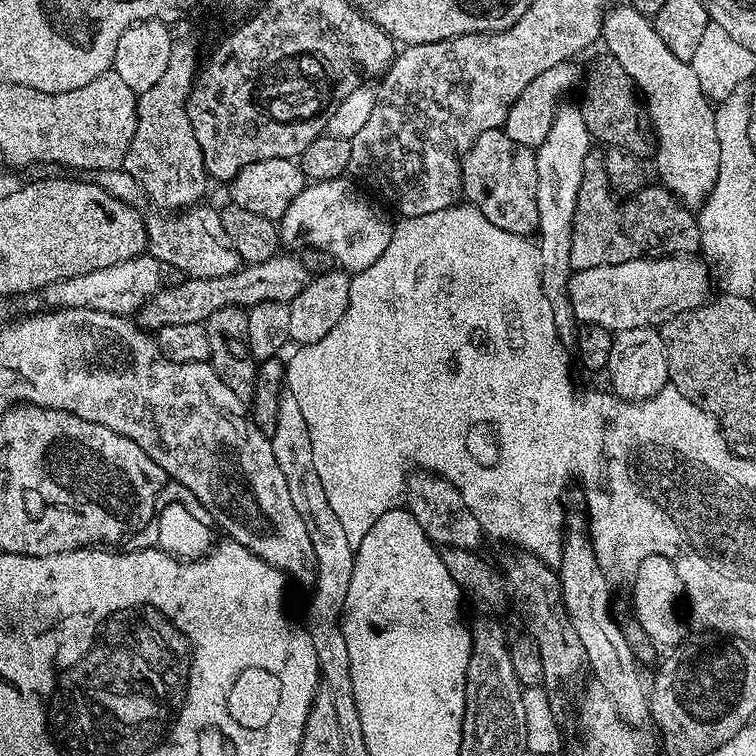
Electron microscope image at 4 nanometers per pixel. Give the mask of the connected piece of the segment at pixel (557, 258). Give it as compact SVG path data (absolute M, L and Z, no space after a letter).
M564 102L556 110L554 126L550 126L550 134L546 134L546 142L542 142L542 146L535 149L538 170L536 201L540 222L538 247L542 258L542 290L546 294L546 302L550 302L550 310L554 310L554 326L558 326L558 338L566 346L575 345L578 327L568 293L568 283L574 271L570 262L572 223L582 186L586 158L593 151L592 147L594 141L590 130L586 130L586 122L582 118L579 107L575 103Z

